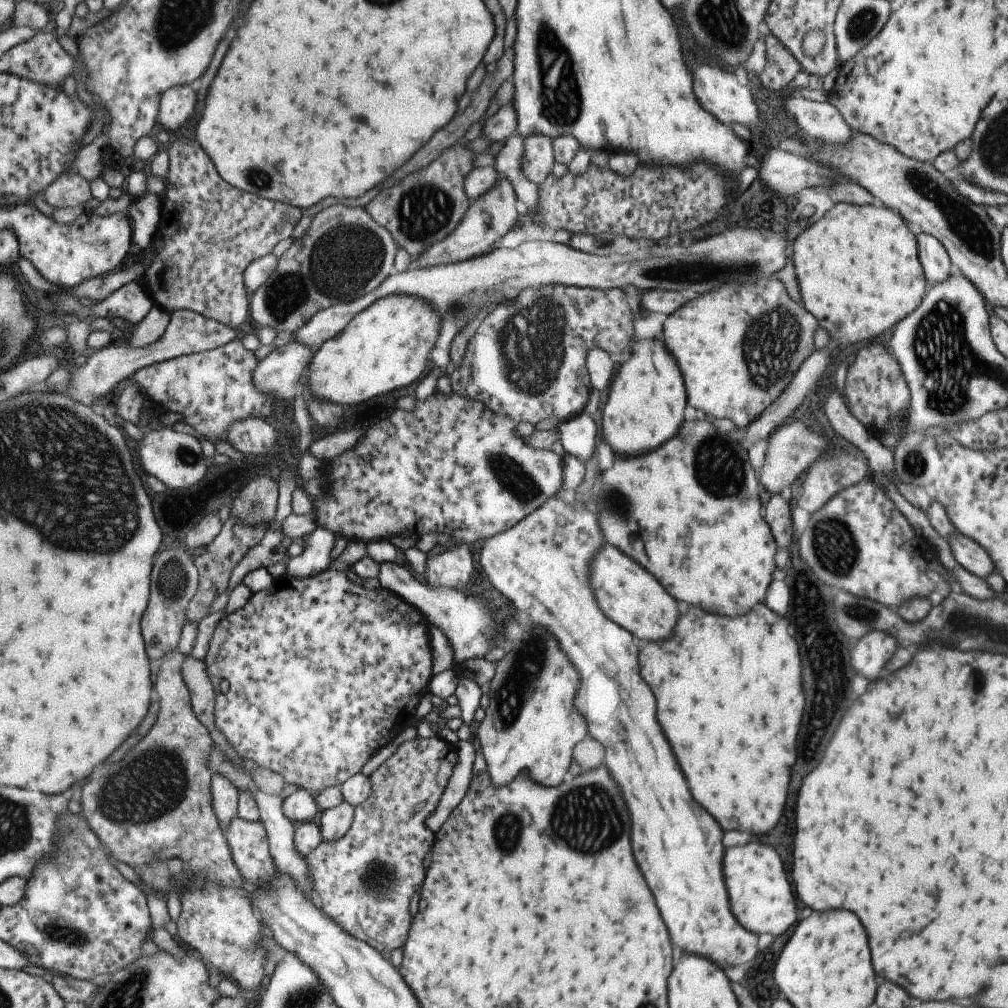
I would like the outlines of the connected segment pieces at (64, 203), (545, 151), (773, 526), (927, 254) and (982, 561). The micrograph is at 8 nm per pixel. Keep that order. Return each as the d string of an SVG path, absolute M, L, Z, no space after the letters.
M76 172L61 174L55 182L51 182L43 192L45 202L53 208L83 208L84 203L91 198L88 183Z
M531 134L523 138L521 172L529 176L531 182L541 184L551 173L553 162L553 148L547 136Z
M779 494L771 495L762 508L763 520L767 522L771 530L771 536L773 536L777 549L786 549L794 537L789 512L793 502L783 500Z
M920 233L916 236L917 254L927 282L930 284L945 280L951 272L950 260L941 241Z
M954 530L954 534L947 538L955 562L962 568L982 578L996 573L991 557L975 544L972 540L967 540L965 536Z

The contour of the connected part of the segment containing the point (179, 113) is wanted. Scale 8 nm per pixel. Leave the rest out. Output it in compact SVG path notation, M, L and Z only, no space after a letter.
M173 86L159 100L157 128L166 130L173 136L184 126L195 106L195 92L189 86Z

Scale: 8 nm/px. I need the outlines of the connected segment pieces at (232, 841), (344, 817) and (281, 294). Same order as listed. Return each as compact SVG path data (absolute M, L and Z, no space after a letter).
M238 816L225 829L225 840L240 878L253 886L261 886L273 878L265 828L260 820L249 822Z
M344 801L334 808L321 812L316 819L321 828L320 836L327 842L337 842L349 829L353 819L353 806Z
M341 204L327 206L313 218L309 230L305 230L301 238L293 239L289 249L281 254L277 268L265 284L249 294L249 317L255 324L271 326L277 333L299 330L318 311L339 303L352 302L377 288L381 280L392 274L396 250L393 238L363 208L347 208Z

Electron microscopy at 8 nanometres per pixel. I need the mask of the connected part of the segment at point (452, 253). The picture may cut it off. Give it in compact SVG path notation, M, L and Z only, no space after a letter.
M506 178L495 180L495 184L481 196L469 200L468 208L461 218L459 225L441 242L425 248L416 259L411 259L411 267L425 268L425 266L435 266L435 264L452 264L462 262L472 257L487 255L493 244L514 230L517 222L517 212L515 210L516 196L512 186Z

